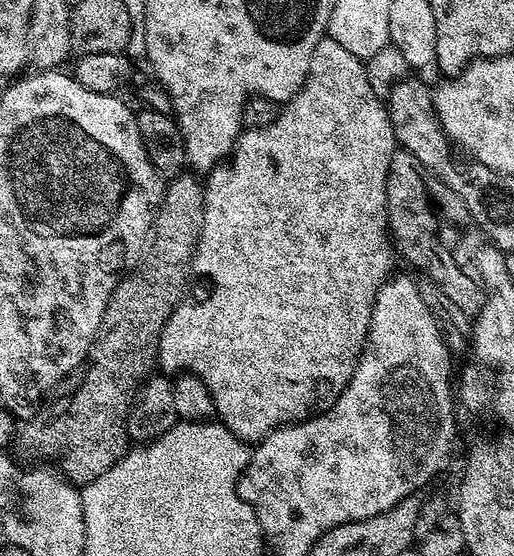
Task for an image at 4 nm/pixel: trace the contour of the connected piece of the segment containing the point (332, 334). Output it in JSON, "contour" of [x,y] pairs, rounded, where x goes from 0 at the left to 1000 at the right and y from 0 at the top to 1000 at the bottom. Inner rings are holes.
{"contour":[[[626,68],[615,88],[607,88],[607,117],[599,117],[599,138],[591,153],[543,198],[541,207],[545,221],[525,239],[525,293],[494,293],[494,300],[475,300],[475,318],[451,318],[444,329],[424,329],[412,320],[412,333],[397,333],[397,405],[389,433],[377,442],[374,487],[409,518],[387,538],[356,536],[327,570],[307,615],[304,647],[317,669],[368,671],[389,678],[416,725],[414,745],[451,781],[481,793],[506,793],[541,768],[584,761],[605,746],[636,739],[658,719],[661,707],[669,707],[669,700],[685,685],[689,665],[696,660],[696,644],[712,624],[732,534],[768,486],[770,451],[763,442],[751,390],[751,327],[770,270],[767,234],[745,173],[724,167],[724,153],[716,153],[706,108],[685,103],[685,95],[677,95],[669,81],[654,81],[650,70]]]}

